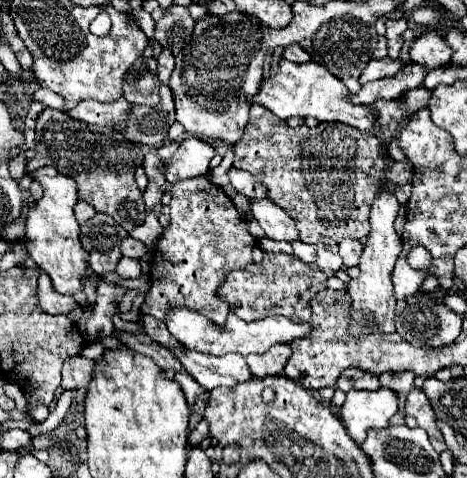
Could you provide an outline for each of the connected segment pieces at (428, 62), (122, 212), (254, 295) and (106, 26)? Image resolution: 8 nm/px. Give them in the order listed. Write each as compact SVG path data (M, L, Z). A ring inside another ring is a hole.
M435 31L417 37L411 47L411 61L423 65L427 71L445 67L451 63L451 47Z
M45 107L37 119L35 141L35 157L27 163L27 171L45 165L57 167L61 173L77 181L79 199L93 205L95 211L109 213L117 221L123 221L123 227L127 231L143 225L147 215L145 201L143 193L135 185L135 169L143 163L143 151L137 143L127 141L113 129L97 129L97 125L85 125L51 107Z
M263 253L261 263L249 263L245 269L233 269L221 285L221 295L227 297L229 309L243 321L265 319L269 315L291 317L291 321L309 321L311 307L309 299L325 289L327 273L317 267L309 267L287 253Z
M101 12L90 24L91 33L104 37L111 29L111 21L105 12Z

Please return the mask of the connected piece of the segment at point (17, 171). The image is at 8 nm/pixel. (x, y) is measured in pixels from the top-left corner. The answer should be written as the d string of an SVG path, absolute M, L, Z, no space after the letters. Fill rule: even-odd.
M21 151L21 155L17 155L11 163L9 163L9 171L11 171L11 177L15 181L19 181L23 175L25 175L25 155Z

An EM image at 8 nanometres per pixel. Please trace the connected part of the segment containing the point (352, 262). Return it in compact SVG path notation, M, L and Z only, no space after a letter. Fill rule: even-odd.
M345 239L345 241L339 243L339 255L343 257L345 267L355 267L359 263L361 253L363 253L363 243L361 241Z

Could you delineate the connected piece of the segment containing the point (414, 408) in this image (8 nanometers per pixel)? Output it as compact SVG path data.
M417 387L411 389L411 393L409 393L407 401L405 401L405 413L411 415L411 417L415 417L417 423L419 423L419 427L429 433L429 439L431 439L431 445L435 447L435 451L443 453L443 451L449 449L447 443L443 443L443 439L441 439L439 427L435 423L433 409L431 409L429 399L425 397L425 393L421 389L417 389Z

